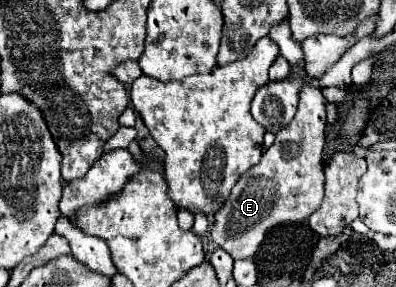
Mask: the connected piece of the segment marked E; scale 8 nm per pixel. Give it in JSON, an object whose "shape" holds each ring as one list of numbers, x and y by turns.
{"shape":[[303,86,301,96,299,96,299,108,291,124,283,130,277,132,277,138,271,148,267,148,259,160,257,166,249,168,237,184,233,186,227,202,223,204,223,210,219,210,213,216,211,224,211,238,233,258,249,258,253,256,261,242,265,240,265,234,279,224,293,224,309,218,317,206,323,200,323,146,325,146,325,98,319,88,313,86]]}

